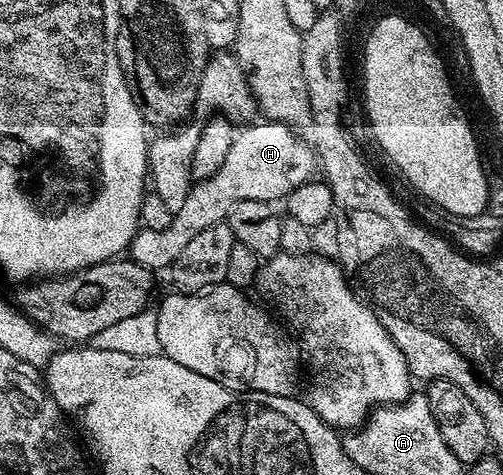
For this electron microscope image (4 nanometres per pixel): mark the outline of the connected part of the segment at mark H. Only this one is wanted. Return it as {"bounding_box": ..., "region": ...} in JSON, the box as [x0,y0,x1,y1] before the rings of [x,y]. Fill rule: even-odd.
{"bounding_box":[130,120,318,272],"region":[[[256,120],[237,129],[234,144],[230,144],[230,153],[227,154],[222,168],[218,168],[218,172],[214,172],[214,176],[195,183],[189,189],[182,208],[173,213],[170,228],[161,228],[158,232],[143,228],[137,229],[130,247],[132,261],[142,264],[142,268],[153,272],[167,271],[174,264],[174,260],[178,260],[178,256],[182,256],[186,244],[190,244],[190,240],[194,240],[194,236],[198,236],[198,232],[206,232],[206,228],[221,225],[227,219],[228,213],[242,200],[262,200],[269,204],[276,204],[279,198],[280,201],[287,199],[288,194],[294,192],[294,188],[313,181],[315,174],[312,173],[317,173],[318,170],[316,152],[305,139],[304,143],[300,138],[303,137],[297,131],[281,122]]]}

